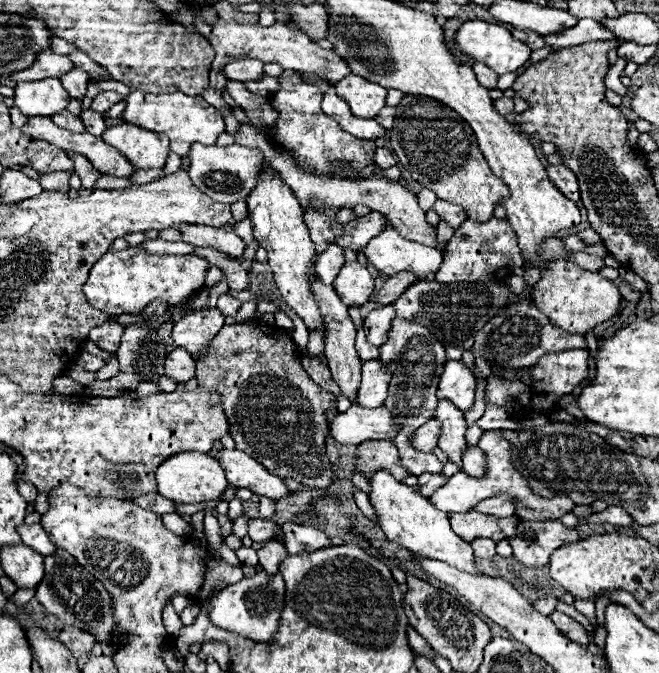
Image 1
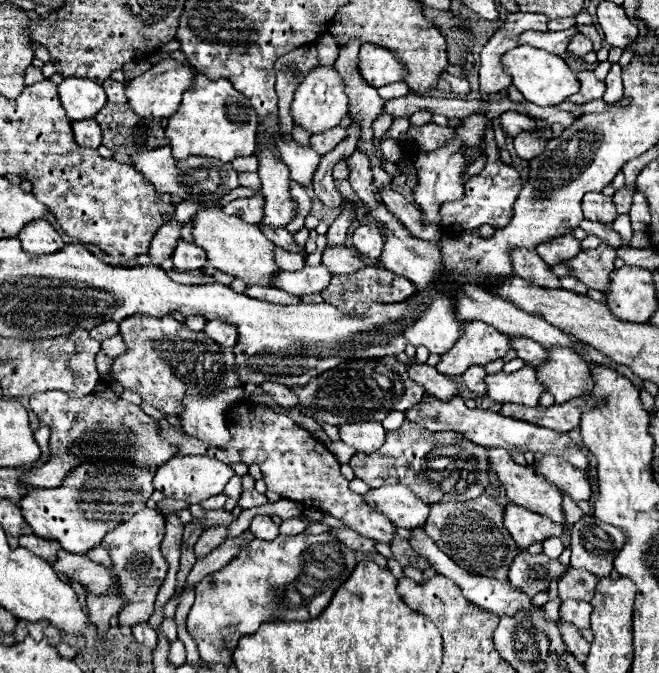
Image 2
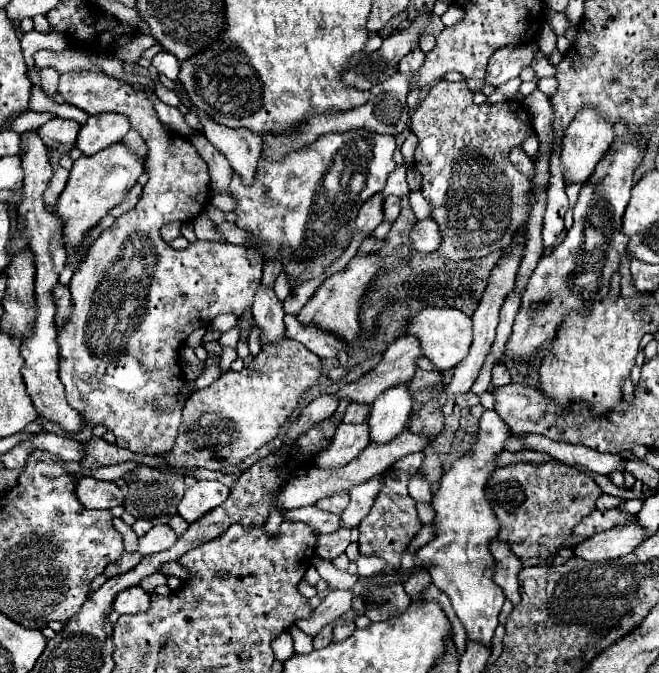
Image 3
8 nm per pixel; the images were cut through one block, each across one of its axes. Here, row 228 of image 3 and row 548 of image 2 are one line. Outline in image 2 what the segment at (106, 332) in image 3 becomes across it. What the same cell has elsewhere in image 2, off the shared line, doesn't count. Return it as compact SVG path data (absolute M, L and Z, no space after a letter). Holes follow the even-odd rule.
M144 508L136 516L132 516L126 524L120 524L108 536L104 536L102 546L108 548L112 558L112 568L118 578L118 594L124 596L126 604L118 612L118 626L134 626L140 622L146 622L154 610L154 600L158 594L158 588L164 582L164 576L168 572L168 562L164 560L160 552L160 542L164 538L164 514L152 508Z

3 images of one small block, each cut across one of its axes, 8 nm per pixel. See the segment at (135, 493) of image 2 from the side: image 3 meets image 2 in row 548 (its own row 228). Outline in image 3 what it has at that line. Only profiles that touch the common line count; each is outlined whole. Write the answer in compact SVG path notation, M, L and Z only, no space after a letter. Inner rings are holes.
M116 142L92 156L80 156L72 170L70 180L58 200L58 216L64 224L64 246L72 254L80 248L82 238L90 228L94 228L110 208L120 204L130 188L136 184L138 176L144 172L144 158L136 156L124 142Z

